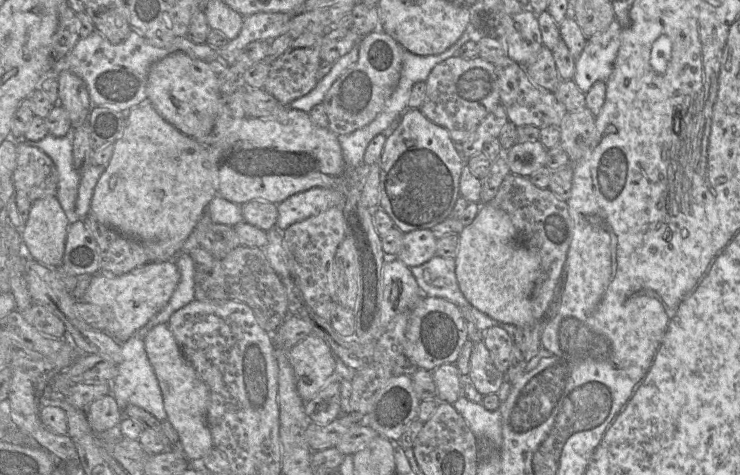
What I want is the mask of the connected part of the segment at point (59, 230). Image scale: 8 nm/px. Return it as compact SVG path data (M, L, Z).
M56 196L33 201L29 218L20 230L30 257L48 268L61 265L69 224Z

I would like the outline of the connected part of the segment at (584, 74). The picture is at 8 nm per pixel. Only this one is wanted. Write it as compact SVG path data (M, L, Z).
M614 19L609 27L587 39L576 59L574 82L587 93L597 81L607 81L621 45L623 27Z

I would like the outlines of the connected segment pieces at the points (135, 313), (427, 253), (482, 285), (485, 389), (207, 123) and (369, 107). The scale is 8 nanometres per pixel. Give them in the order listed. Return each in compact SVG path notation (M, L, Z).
M175 260L148 262L122 275L98 272L91 277L82 301L101 307L107 319L107 328L103 332L123 343L165 307L179 280Z
M420 229L404 234L397 258L406 266L419 266L436 255L437 238L431 229Z
M491 203L481 204L474 220L459 234L454 260L459 288L470 305L497 321L532 327L532 292L540 257L517 241L517 230L506 212Z
M483 341L473 344L470 371L465 379L469 379L483 396L497 394L506 382L506 374L497 370Z
M176 51L152 64L147 79L147 102L170 124L195 140L211 132L220 110L219 76L209 63Z
M381 29L361 38L358 60L334 81L322 102L329 120L329 130L336 135L349 134L377 116L400 79L403 50L394 38Z

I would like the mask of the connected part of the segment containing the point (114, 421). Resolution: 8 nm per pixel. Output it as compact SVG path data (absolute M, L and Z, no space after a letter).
M111 395L92 401L86 409L86 415L94 435L118 426L123 419L123 413Z

